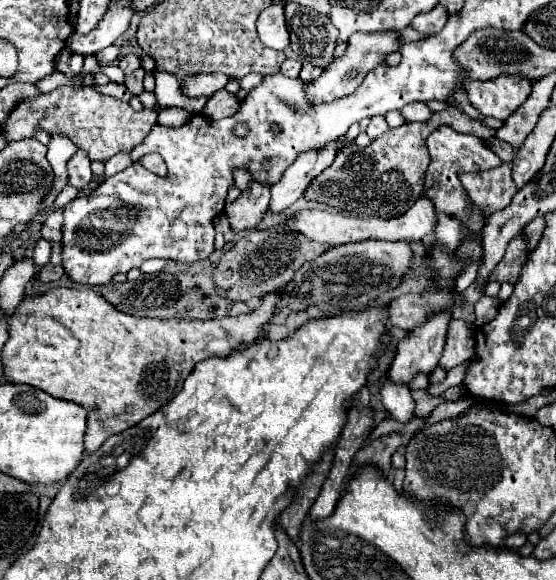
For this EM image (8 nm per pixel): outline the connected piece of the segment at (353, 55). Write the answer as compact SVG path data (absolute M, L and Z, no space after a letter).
M372 32L372 34L352 34L350 40L348 40L348 48L346 48L346 54L332 62L322 74L320 78L316 78L314 82L310 82L310 88L308 88L308 94L310 94L310 100L314 102L332 102L340 96L346 96L348 92L352 92L354 88L360 86L360 80L364 80L364 76L372 70L372 68L378 68L380 64L384 64L384 56L388 52L394 52L398 50L400 44L396 40L396 32Z

